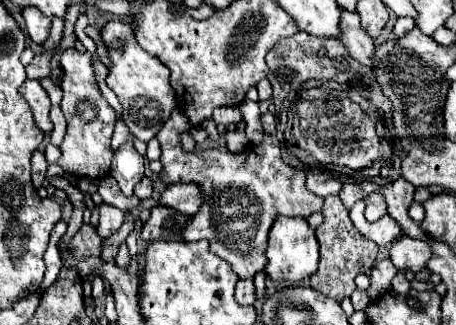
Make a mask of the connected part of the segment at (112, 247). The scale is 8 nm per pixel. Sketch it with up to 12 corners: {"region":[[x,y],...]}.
{"region":[[126,213],[122,227],[102,241],[102,259],[116,263],[118,247],[134,231],[134,213]]}

